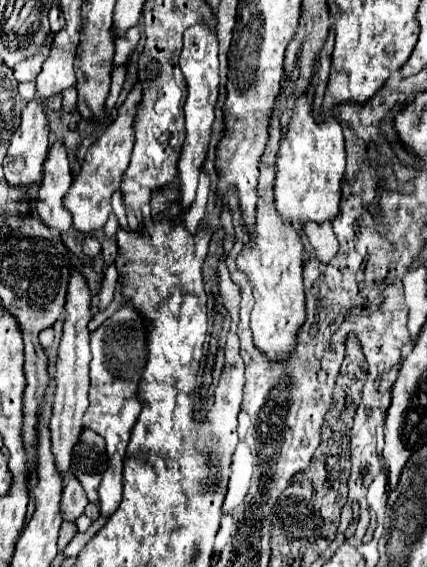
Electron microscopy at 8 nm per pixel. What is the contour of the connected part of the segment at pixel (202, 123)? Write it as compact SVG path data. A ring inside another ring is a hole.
M192 25L184 31L184 49L180 55L180 69L188 81L188 97L184 105L186 115L186 141L180 153L178 163L178 179L180 179L180 193L182 193L182 205L188 207L194 201L198 175L202 169L202 163L206 159L212 123L214 123L214 107L218 99L218 39L216 33L208 25Z

